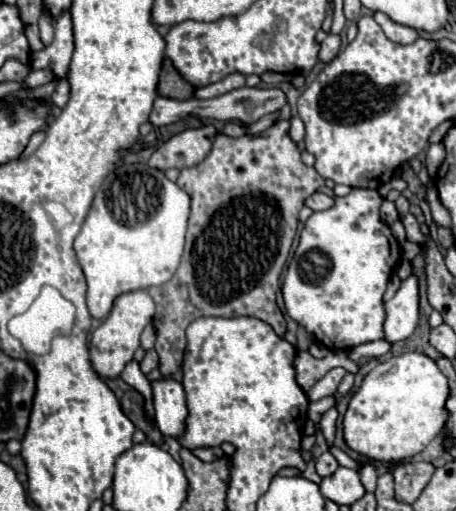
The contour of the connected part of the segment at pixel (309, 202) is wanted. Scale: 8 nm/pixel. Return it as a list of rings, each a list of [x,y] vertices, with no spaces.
[[[315,192],[313,196],[309,196],[307,200],[305,200],[305,206],[309,206],[311,210],[327,210],[327,208],[331,208],[333,206],[333,198],[331,196],[327,196],[327,194],[321,194],[321,192]]]

